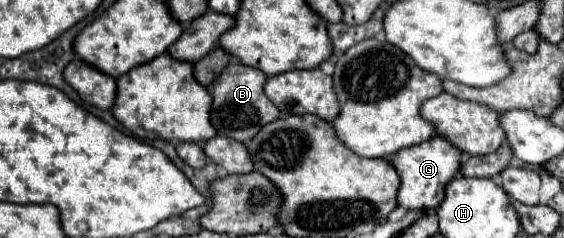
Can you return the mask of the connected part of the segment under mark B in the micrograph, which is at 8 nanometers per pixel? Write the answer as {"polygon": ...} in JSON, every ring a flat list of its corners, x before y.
{"polygon":[[229,62,227,68,219,74,215,84,211,84,211,124,217,130,219,136,229,136,239,142,249,142,251,136,255,136,265,124,273,122,279,118,279,110,263,92,265,84,265,74,261,70,243,66,239,62]]}

